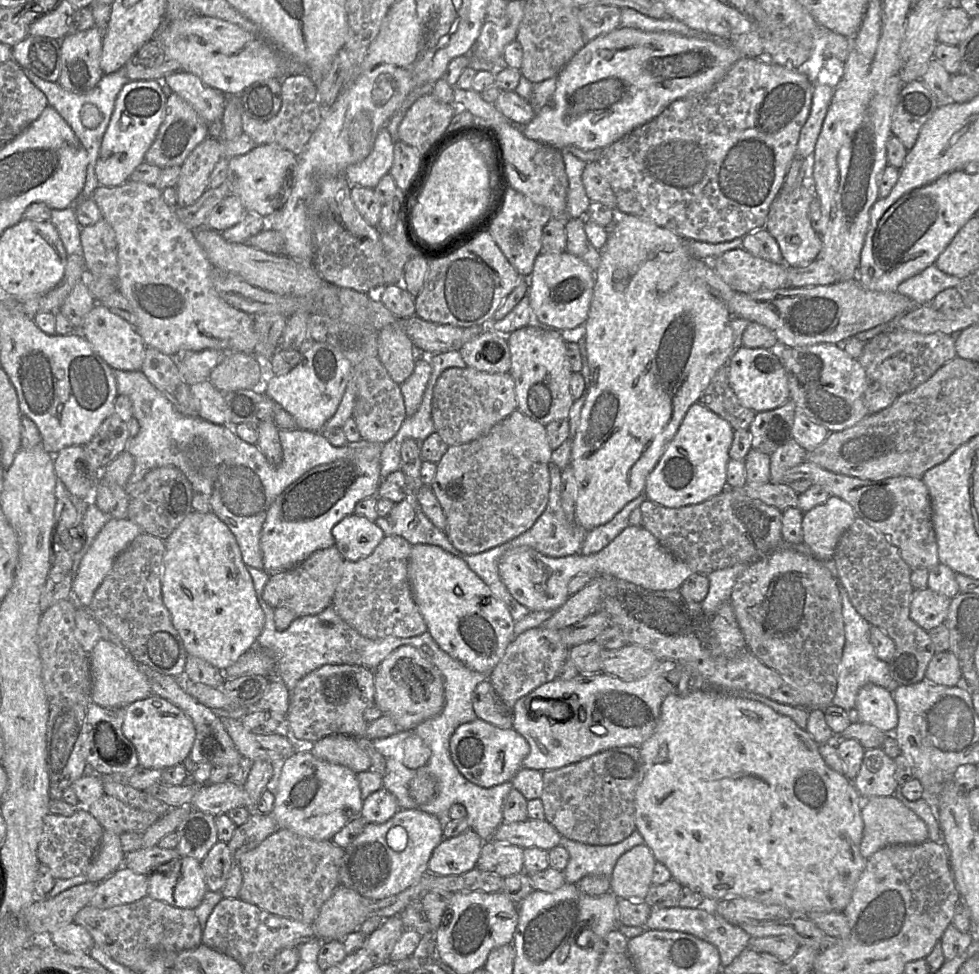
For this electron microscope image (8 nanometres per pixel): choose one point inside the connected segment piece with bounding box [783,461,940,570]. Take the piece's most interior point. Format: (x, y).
(900, 507)

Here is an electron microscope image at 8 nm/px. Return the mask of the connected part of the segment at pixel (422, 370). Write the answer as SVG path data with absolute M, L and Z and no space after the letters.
M422 356L415 360L412 375L400 385L407 417L413 416L418 411L431 371L429 356Z

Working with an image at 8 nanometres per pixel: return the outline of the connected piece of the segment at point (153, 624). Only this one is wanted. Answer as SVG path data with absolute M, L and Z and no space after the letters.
M142 532L116 558L113 567L95 591L87 609L122 642L138 664L183 678L188 654L162 600L164 541Z

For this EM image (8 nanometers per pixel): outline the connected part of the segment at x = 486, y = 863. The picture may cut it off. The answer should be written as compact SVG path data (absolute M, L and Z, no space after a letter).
M486 841L476 867L482 871L495 873L502 878L523 872L524 849L509 843Z

